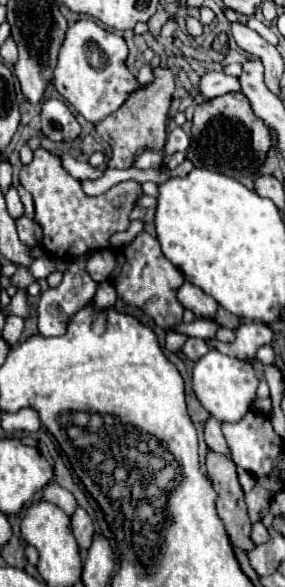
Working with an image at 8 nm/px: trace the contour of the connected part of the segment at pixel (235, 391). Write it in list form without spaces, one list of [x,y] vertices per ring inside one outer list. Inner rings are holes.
[[[217,350],[207,352],[201,360],[197,360],[197,364],[193,368],[195,396],[199,398],[203,408],[219,422],[237,422],[237,420],[241,420],[249,412],[249,408],[255,400],[257,386],[259,386],[259,378],[255,374],[255,368],[249,362],[225,356]]]

